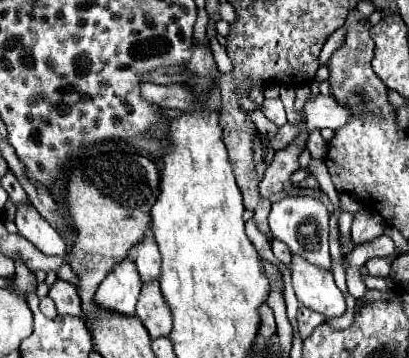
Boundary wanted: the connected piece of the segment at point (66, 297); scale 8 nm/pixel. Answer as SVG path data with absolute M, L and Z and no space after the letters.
M58 279L50 293L52 301L56 303L58 315L72 315L72 317L82 317L82 301L78 297L78 289L72 283L66 283L62 279Z

